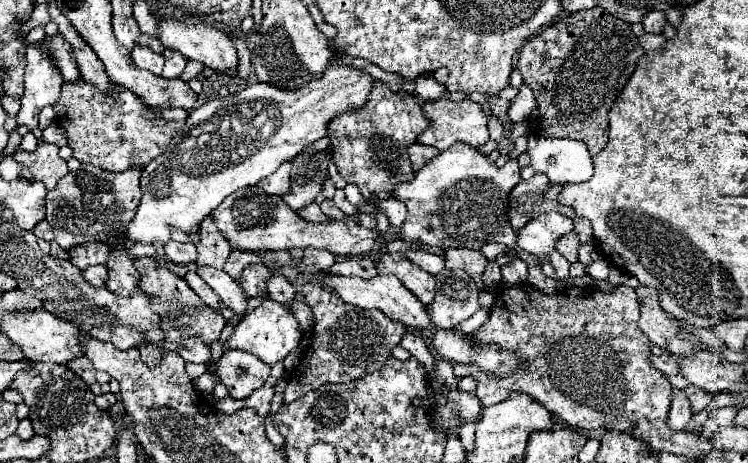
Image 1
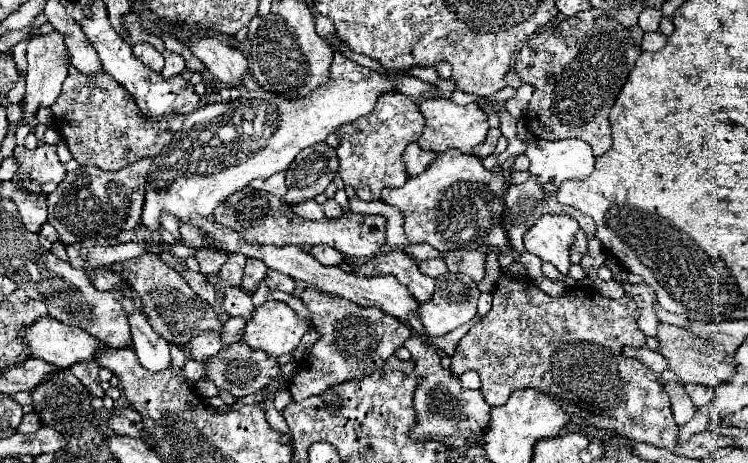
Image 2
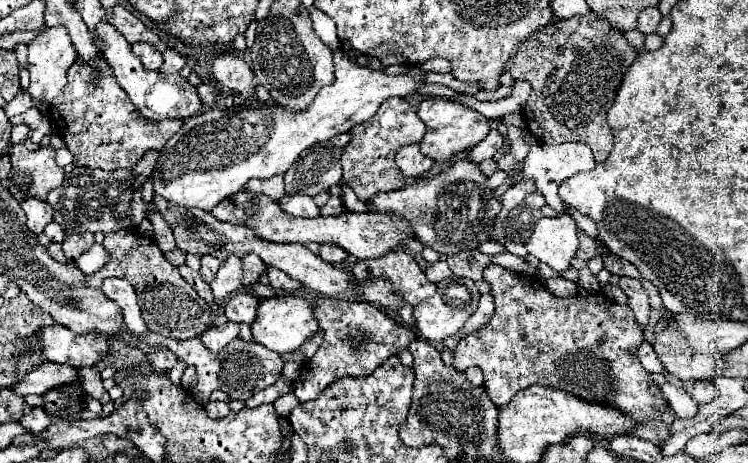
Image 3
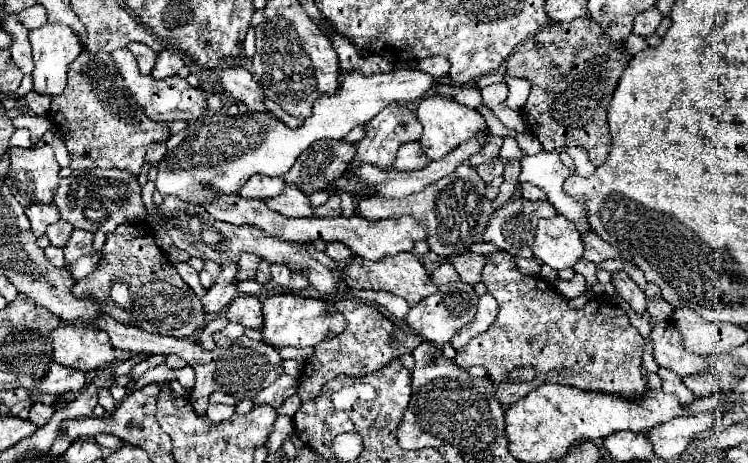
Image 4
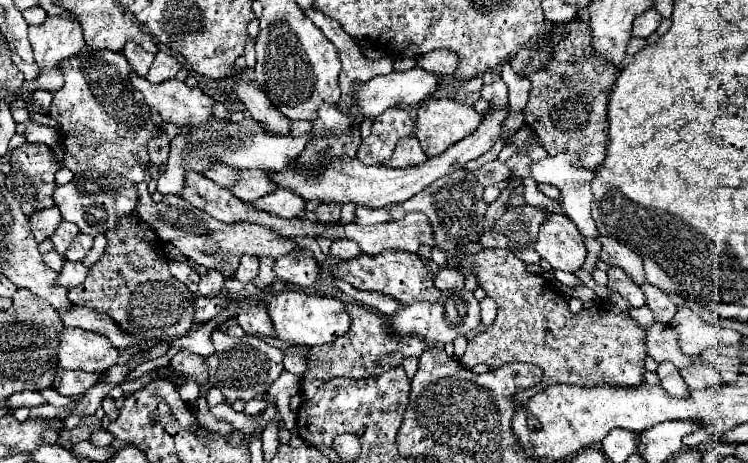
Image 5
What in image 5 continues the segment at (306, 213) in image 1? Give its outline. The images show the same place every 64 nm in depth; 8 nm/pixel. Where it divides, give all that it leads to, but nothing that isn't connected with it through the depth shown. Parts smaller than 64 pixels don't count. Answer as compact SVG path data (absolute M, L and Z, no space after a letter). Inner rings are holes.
M276 190L268 196L262 196L260 200L252 200L250 202L256 210L264 210L272 216L280 216L280 218L296 218L296 214L300 214L304 210L304 200L296 194L292 194L290 190Z

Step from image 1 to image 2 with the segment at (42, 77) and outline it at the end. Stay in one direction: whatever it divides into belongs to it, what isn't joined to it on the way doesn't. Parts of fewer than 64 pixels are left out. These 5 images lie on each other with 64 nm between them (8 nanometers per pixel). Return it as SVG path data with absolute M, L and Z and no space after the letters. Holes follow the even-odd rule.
M50 32L46 36L36 36L28 42L28 74L26 74L26 106L24 106L24 122L36 126L36 110L44 106L52 106L60 96L60 88L68 76L70 56L64 44L64 36L60 32Z

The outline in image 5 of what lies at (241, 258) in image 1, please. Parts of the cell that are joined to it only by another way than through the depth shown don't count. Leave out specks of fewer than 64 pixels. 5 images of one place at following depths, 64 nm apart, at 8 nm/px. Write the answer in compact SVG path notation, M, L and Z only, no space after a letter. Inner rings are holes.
M218 294L216 298L204 298L204 296L198 296L194 300L194 318L192 322L194 324L204 324L208 320L212 320L216 314L220 314L224 310L224 304L230 302L226 296Z

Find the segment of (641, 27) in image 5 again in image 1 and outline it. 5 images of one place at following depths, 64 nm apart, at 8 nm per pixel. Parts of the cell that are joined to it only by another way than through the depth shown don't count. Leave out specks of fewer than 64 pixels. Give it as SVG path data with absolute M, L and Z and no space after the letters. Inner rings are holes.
M652 10L652 12L646 12L646 14L642 16L642 22L640 22L640 24L644 26L646 32L658 34L658 32L662 32L662 28L664 28L664 24L666 24L666 16L664 16L664 12L660 12L660 10Z

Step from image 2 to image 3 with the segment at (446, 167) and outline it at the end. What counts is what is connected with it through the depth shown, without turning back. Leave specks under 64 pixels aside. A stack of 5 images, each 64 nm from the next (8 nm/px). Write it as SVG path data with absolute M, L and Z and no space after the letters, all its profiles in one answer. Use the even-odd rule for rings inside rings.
M460 160L436 178L420 180L410 188L380 192L368 200L374 212L398 212L404 216L416 234L416 238L434 248L438 254L456 254L462 250L474 250L480 242L488 240L488 230L500 212L498 198L492 198L492 190L486 186L486 176L470 160Z

